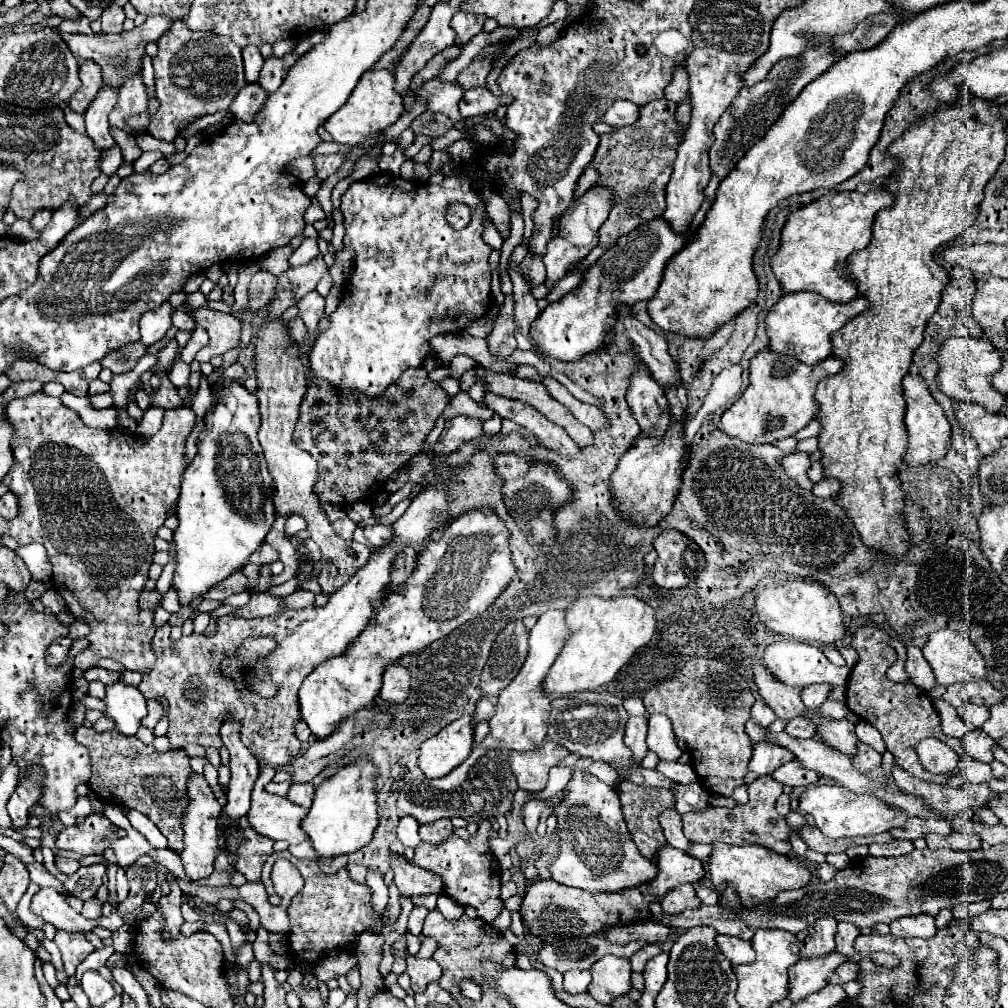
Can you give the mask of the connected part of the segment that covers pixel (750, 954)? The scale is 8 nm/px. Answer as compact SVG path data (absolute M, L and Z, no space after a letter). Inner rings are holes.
M718 936L716 944L720 948L720 952L726 956L726 960L732 962L732 966L736 964L750 964L752 960L756 960L754 956L754 948L750 942L738 938L738 936Z

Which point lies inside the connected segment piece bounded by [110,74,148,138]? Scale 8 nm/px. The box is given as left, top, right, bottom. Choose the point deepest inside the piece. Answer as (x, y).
(132, 100)

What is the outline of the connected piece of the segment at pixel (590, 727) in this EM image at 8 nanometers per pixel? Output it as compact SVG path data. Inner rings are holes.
M578 692L574 696L560 696L552 700L548 738L570 752L576 752L580 758L592 758L602 762L616 762L628 766L632 752L624 746L624 726L628 714L622 706L622 700L612 694L600 692Z

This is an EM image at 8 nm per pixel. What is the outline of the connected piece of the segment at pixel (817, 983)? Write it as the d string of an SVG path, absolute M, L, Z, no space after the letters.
M832 952L824 958L800 958L790 968L790 986L788 986L788 998L798 1004L800 1000L808 998L814 992L820 992L828 984L828 976L836 972L840 964L846 962L844 954Z

